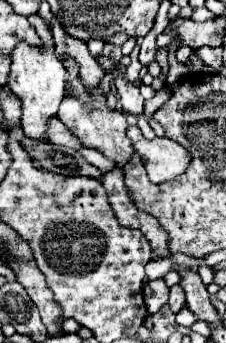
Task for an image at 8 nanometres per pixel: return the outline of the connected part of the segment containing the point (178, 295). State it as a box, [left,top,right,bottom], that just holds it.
[168,284,186,314]

